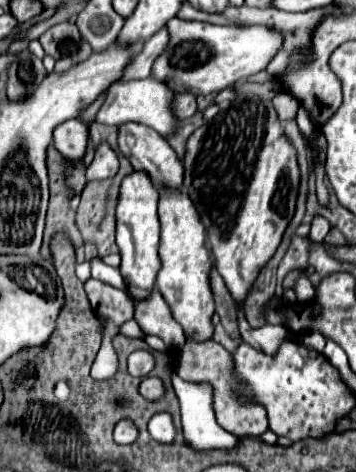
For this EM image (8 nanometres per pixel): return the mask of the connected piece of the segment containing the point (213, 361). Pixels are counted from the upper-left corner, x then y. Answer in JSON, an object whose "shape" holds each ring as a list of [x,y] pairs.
{"shape":[[[201,341],[201,343],[185,343],[181,347],[181,363],[177,367],[177,375],[183,381],[207,381],[215,389],[215,417],[217,423],[227,429],[229,433],[243,437],[243,435],[263,435],[267,431],[267,415],[265,409],[257,401],[247,401],[245,395],[241,395],[241,383],[239,377],[235,375],[235,361],[229,351],[225,351],[219,343],[215,341]]]}

